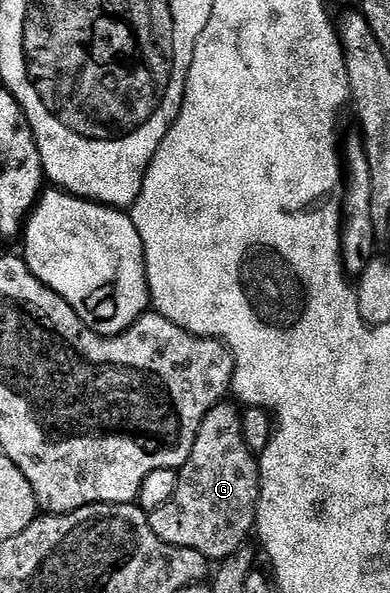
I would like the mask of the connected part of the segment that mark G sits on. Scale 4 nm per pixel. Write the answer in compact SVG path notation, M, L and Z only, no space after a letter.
M222 401L214 405L207 417L203 417L195 445L191 445L191 457L187 457L185 464L177 471L177 476L179 489L175 489L175 497L171 497L167 505L148 512L149 524L151 529L155 529L155 537L167 541L167 545L195 549L195 553L203 553L210 561L231 557L246 546L248 539L245 538L251 535L257 521L261 464L255 452L243 441L241 411L238 408L233 408L229 401Z

